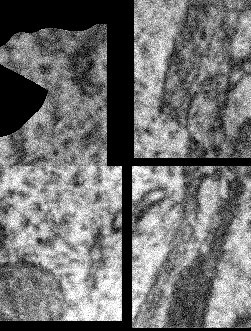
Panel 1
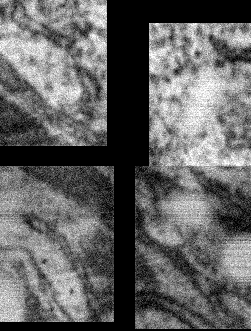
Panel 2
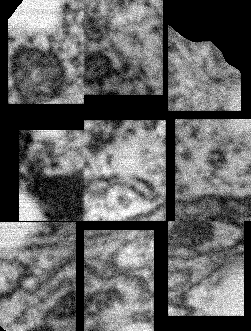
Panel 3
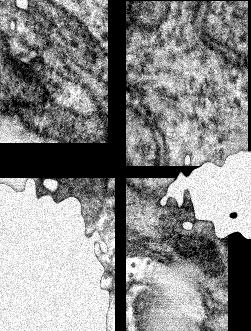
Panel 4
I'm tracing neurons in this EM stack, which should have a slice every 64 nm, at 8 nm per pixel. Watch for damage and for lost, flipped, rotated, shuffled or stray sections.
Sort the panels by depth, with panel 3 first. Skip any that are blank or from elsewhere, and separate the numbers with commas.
3, 4, 1, 2

